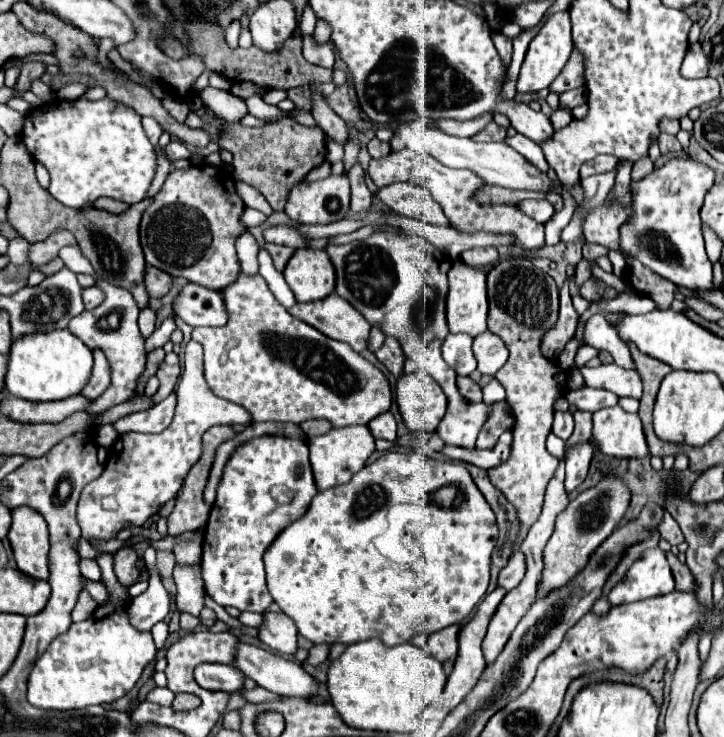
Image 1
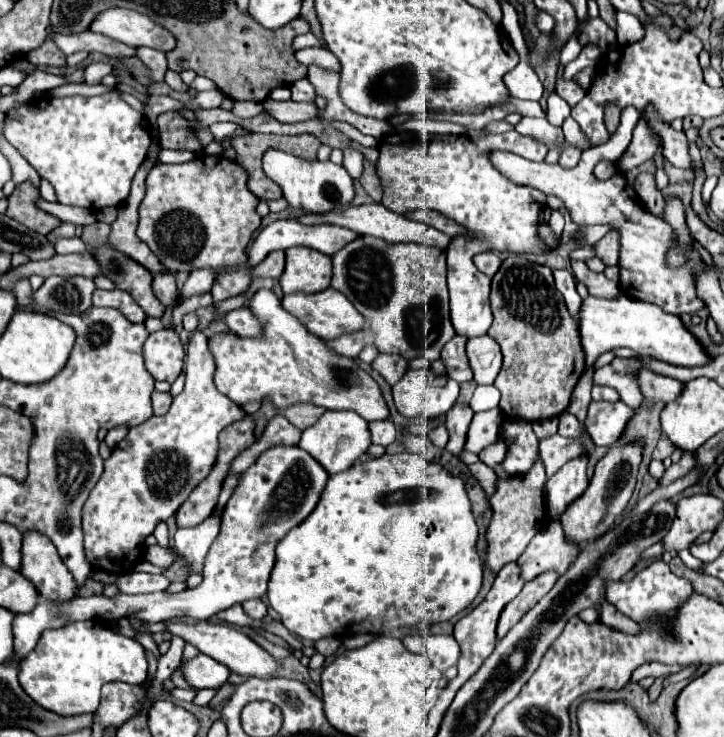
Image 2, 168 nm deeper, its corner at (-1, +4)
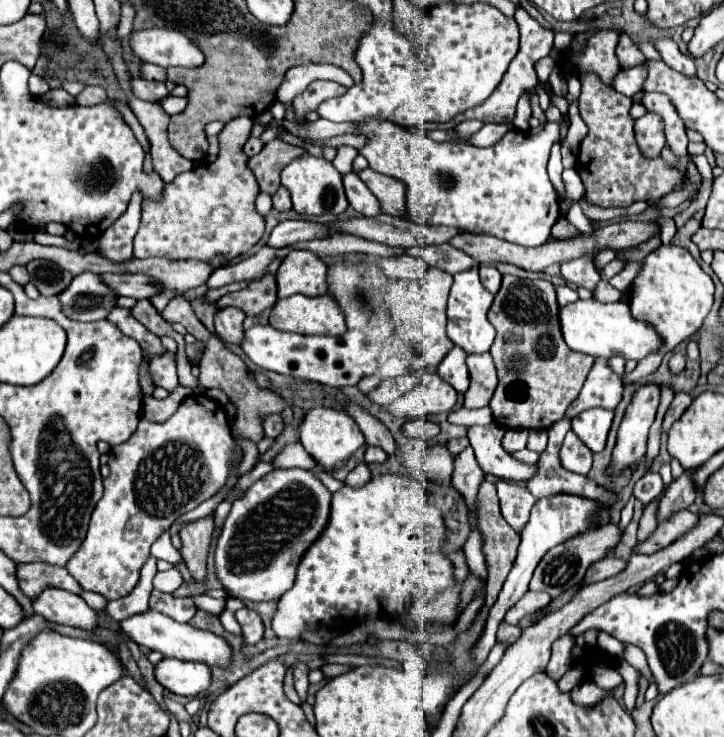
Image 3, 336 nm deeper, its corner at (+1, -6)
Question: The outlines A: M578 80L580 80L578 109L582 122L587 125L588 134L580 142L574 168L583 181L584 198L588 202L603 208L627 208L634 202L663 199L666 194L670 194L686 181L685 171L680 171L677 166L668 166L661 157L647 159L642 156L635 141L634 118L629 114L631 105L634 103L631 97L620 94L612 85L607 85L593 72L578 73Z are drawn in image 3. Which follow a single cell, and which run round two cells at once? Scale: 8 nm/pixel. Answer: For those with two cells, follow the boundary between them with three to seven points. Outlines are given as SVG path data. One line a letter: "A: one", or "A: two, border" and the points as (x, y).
A: one

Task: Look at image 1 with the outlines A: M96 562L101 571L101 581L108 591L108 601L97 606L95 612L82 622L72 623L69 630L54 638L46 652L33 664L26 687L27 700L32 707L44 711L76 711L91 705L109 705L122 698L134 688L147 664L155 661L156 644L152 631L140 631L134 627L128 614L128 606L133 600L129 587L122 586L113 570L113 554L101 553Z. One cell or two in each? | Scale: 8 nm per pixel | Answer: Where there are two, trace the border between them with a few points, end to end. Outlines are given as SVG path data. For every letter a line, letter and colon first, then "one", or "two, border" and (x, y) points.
A: one

